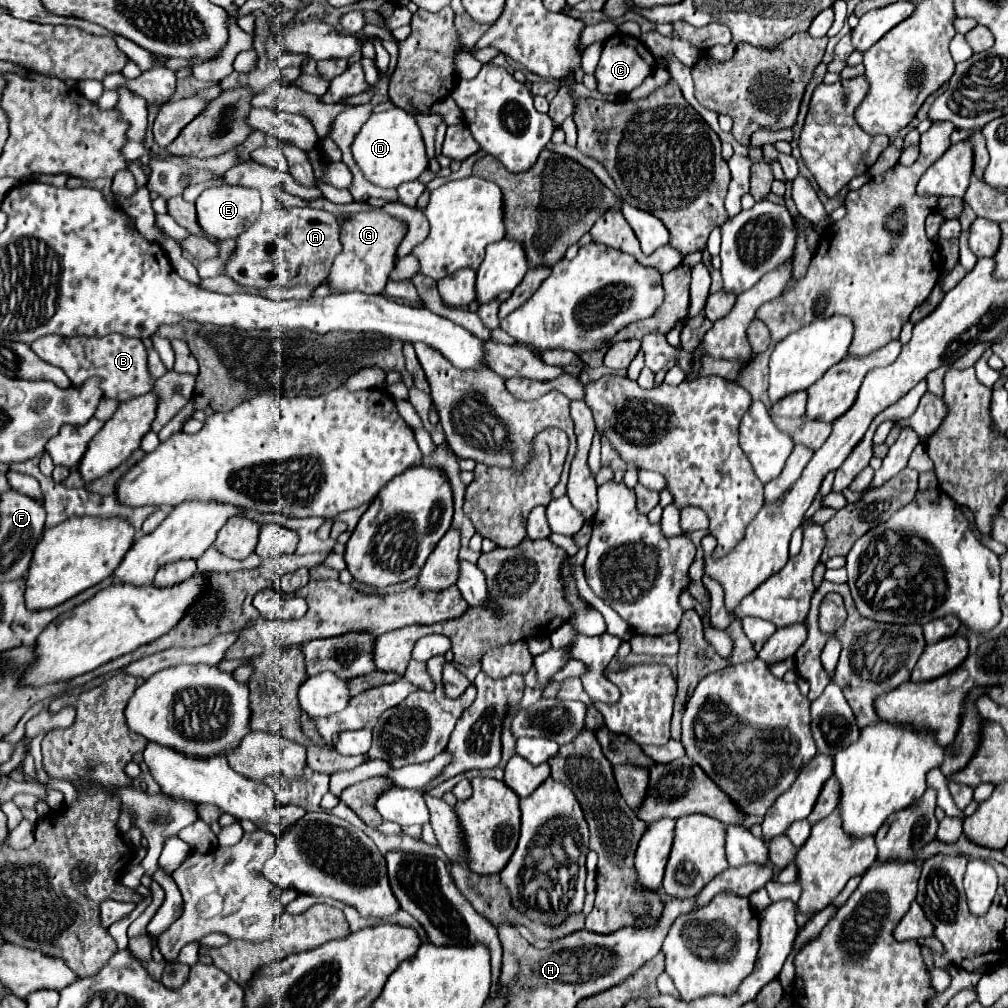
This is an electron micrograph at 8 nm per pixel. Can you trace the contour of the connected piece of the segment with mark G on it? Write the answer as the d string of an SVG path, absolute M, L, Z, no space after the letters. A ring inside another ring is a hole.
M363 210L345 220L339 220L339 224L343 250L331 266L327 286L339 292L359 290L365 294L383 294L389 272L393 270L395 250L407 234L407 222L389 216L385 210Z

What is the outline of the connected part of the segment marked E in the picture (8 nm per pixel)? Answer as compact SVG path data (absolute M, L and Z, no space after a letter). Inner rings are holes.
M217 186L217 188L207 188L199 198L197 198L197 218L199 226L203 232L217 240L225 238L237 238L245 228L251 228L251 224L257 220L261 214L261 194L259 190L245 188L245 186Z

